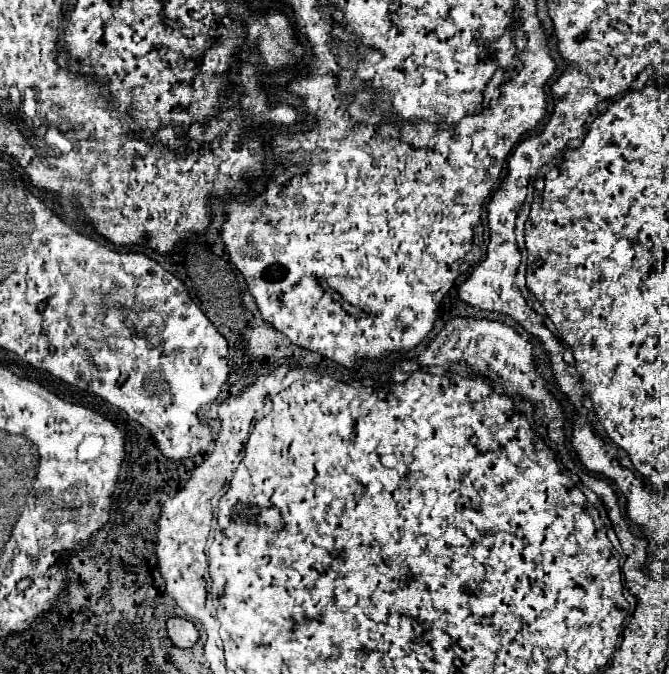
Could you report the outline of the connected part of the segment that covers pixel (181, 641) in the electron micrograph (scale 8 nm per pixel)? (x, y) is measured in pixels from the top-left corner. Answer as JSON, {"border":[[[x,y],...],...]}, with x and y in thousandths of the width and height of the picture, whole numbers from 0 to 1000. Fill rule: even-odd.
{"border":[[[256,915],[250,921],[250,942],[253,942],[253,948],[259,951],[262,960],[277,960],[280,963],[280,960],[288,960],[288,954],[297,945],[297,936],[283,918]]]}

